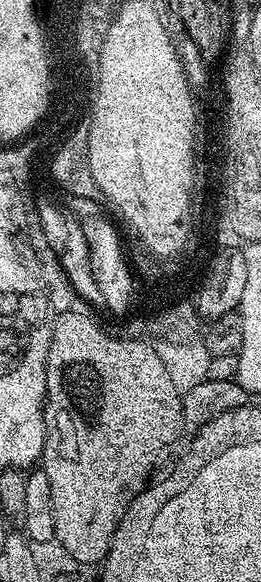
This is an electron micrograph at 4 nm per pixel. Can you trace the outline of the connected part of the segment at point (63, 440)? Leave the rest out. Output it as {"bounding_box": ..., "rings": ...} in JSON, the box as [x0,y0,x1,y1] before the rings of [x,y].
{"bounding_box":[41,312,184,565],"rings":[[[63,312],[55,316],[55,324],[51,327],[51,341],[49,342],[49,354],[47,355],[47,399],[43,401],[43,421],[47,427],[45,434],[45,446],[43,447],[43,459],[41,470],[49,478],[49,491],[53,493],[53,522],[55,523],[55,540],[61,547],[68,551],[70,559],[79,564],[102,565],[107,556],[109,546],[113,542],[113,534],[117,530],[116,521],[123,513],[127,502],[134,502],[141,494],[140,484],[150,467],[151,458],[159,447],[167,444],[176,429],[184,422],[183,415],[179,411],[179,404],[175,399],[175,391],[171,386],[163,365],[159,363],[159,357],[151,352],[150,348],[144,348],[139,344],[129,344],[125,338],[110,336],[93,317],[87,312]]]}

